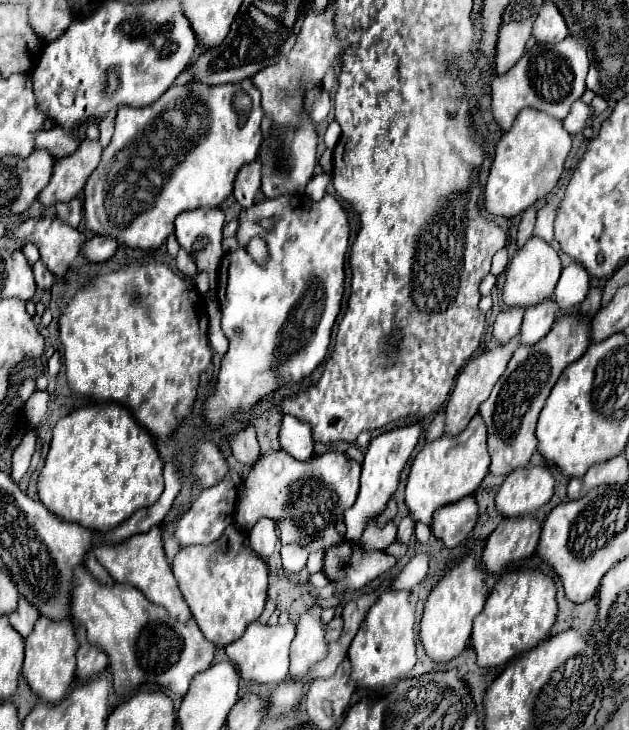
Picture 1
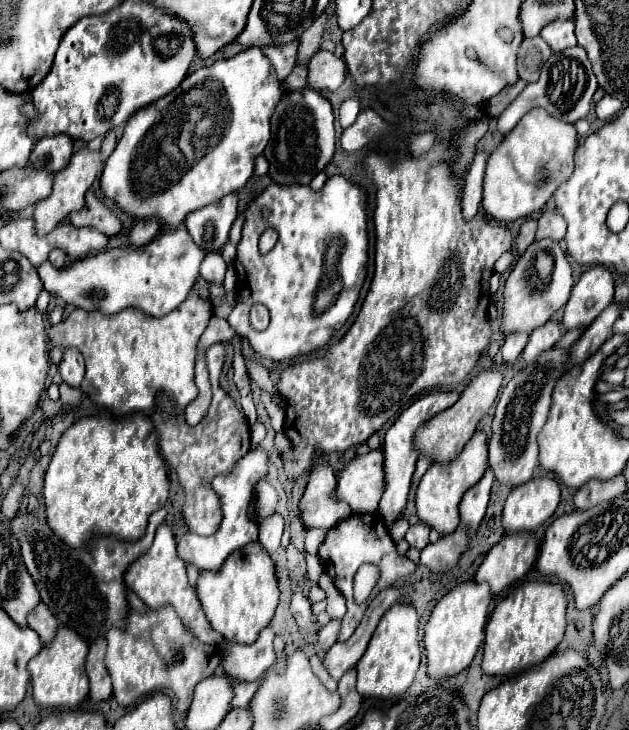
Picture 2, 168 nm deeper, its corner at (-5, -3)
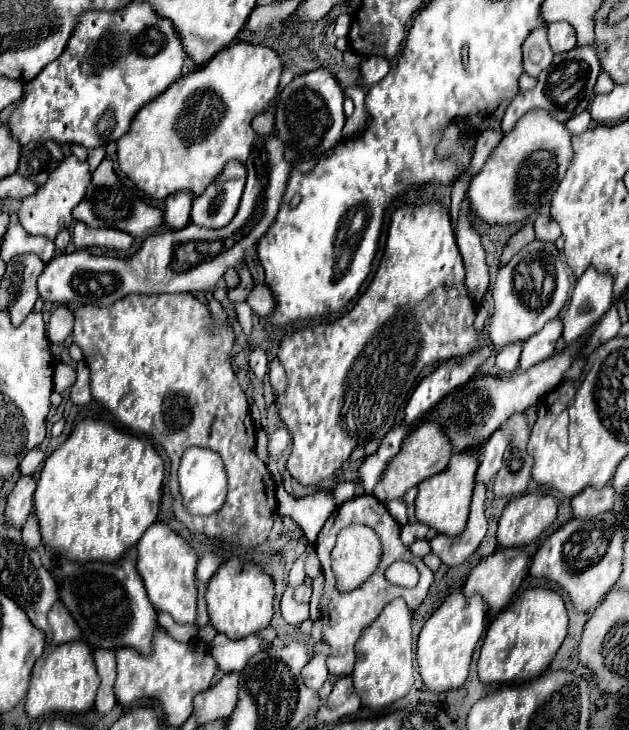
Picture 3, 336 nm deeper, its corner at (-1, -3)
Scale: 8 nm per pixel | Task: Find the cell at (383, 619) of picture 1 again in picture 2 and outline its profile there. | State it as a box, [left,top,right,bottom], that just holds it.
[357,602,421,698]

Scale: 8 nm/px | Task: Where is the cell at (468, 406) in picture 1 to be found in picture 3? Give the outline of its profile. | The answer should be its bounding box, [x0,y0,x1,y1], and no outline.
[373,422,451,502]

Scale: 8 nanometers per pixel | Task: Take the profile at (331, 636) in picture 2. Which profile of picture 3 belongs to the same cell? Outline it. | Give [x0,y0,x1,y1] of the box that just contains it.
[303,654,329,690]

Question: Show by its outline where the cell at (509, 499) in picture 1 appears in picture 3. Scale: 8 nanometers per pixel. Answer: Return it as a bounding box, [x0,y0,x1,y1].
[497,494,557,548]

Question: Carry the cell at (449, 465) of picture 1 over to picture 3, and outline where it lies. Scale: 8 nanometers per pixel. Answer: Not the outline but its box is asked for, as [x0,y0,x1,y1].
[415,452,479,536]

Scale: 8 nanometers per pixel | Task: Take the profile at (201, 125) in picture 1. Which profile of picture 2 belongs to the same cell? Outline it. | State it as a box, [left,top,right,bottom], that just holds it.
[101,48,281,230]

